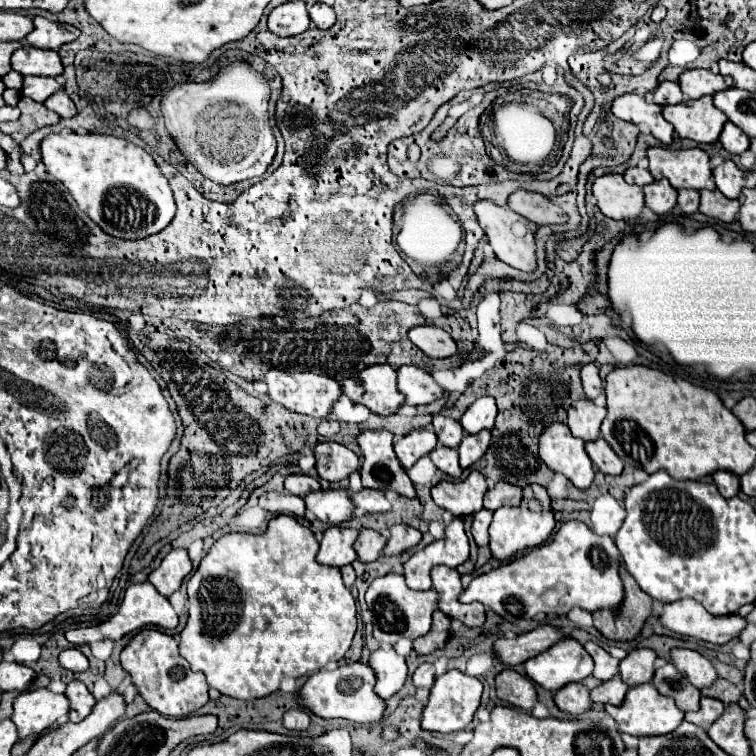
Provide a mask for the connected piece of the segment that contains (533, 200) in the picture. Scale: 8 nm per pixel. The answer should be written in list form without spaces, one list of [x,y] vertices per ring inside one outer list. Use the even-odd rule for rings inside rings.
[[[515,192],[509,198],[509,208],[531,220],[535,226],[565,224],[569,220],[559,206],[551,204],[545,196],[535,192]]]

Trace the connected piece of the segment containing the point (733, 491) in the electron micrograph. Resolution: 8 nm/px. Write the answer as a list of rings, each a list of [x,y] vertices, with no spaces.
[[[727,470],[715,472],[715,474],[713,474],[713,482],[715,482],[715,486],[719,488],[719,492],[721,492],[723,498],[733,498],[733,496],[737,496],[739,490],[741,490],[741,480],[739,480],[739,476],[735,476],[735,474],[727,472]]]

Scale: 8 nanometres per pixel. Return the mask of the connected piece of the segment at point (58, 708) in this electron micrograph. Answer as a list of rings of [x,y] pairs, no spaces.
[[[49,688],[23,692],[13,702],[13,716],[19,738],[43,734],[53,722],[67,720],[69,700],[65,694],[53,694]]]

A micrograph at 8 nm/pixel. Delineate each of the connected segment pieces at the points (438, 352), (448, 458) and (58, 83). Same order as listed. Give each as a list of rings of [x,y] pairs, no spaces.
[[[417,326],[409,330],[411,342],[429,358],[449,358],[457,352],[455,340],[437,326]]]
[[[437,446],[431,454],[429,454],[429,458],[433,460],[433,464],[441,470],[441,472],[445,472],[447,476],[451,476],[451,478],[459,478],[461,476],[461,468],[459,468],[459,456],[457,456],[457,450],[447,450],[447,448],[443,448],[443,446]]]
[[[25,76],[23,78],[23,90],[21,94],[37,100],[37,102],[45,102],[47,96],[53,96],[55,92],[59,92],[63,88],[65,80],[63,76],[57,78],[45,78],[45,76]]]

